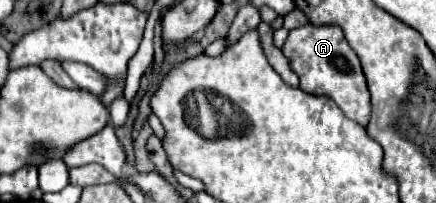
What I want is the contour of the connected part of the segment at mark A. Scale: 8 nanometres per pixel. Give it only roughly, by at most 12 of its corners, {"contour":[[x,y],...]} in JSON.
{"contour":[[340,26],[290,30],[282,54],[300,90],[360,126],[370,94]]}

